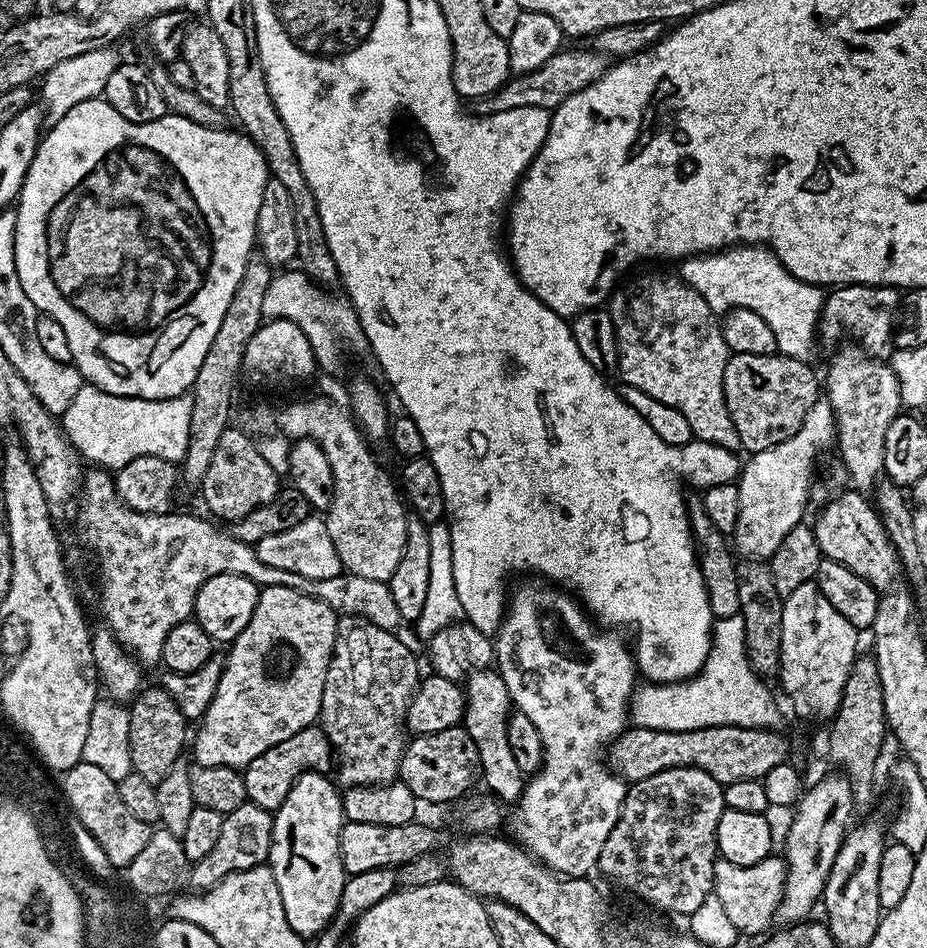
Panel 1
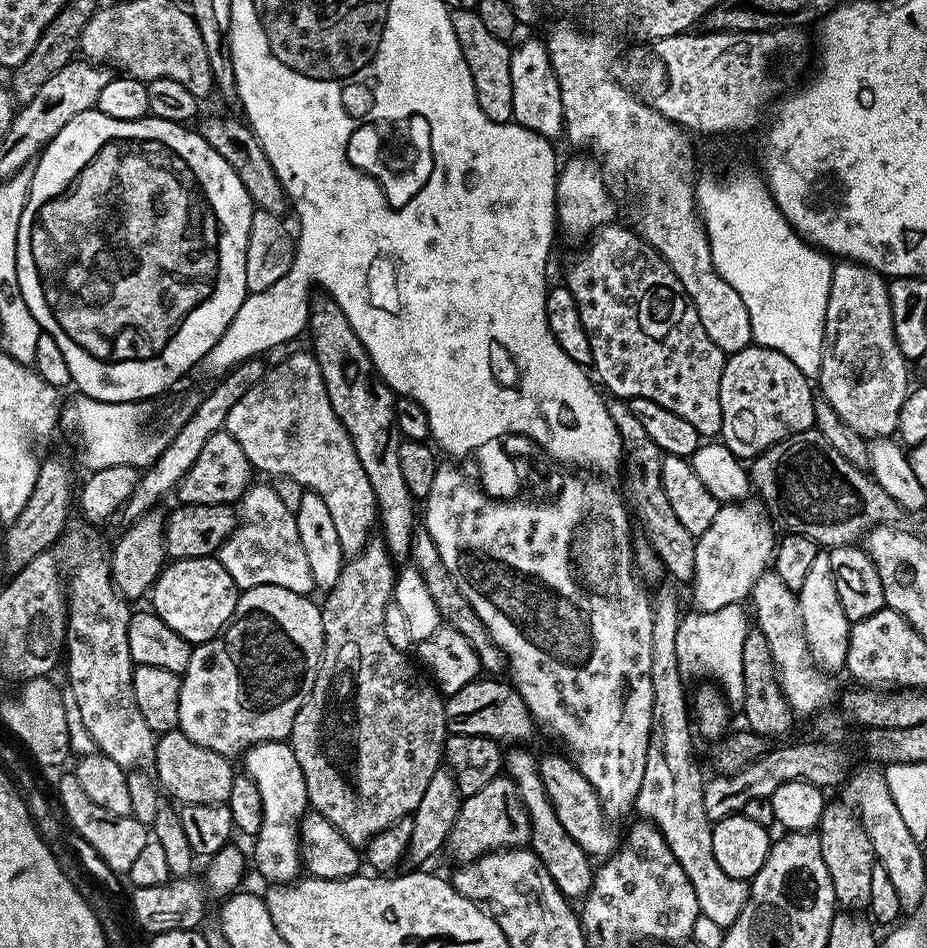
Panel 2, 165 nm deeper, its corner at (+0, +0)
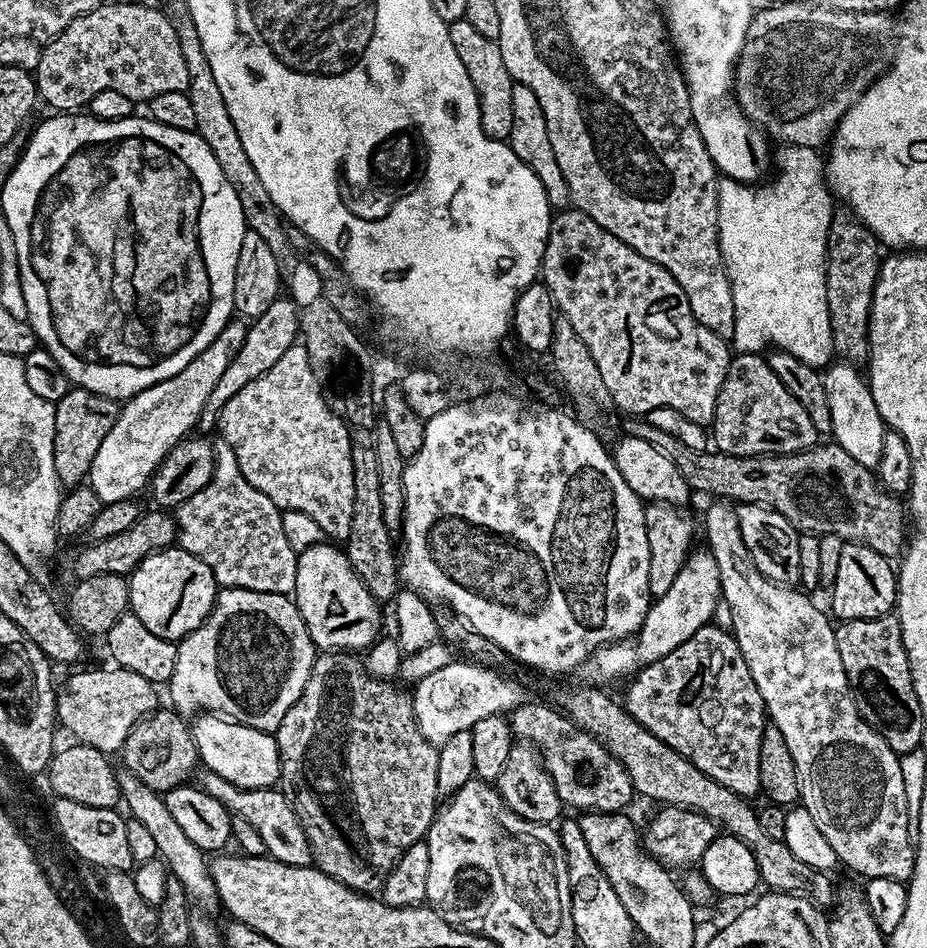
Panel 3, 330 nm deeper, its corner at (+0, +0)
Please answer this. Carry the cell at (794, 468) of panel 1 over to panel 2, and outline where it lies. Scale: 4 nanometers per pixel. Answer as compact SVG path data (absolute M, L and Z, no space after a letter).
M725 503L714 517L710 530L706 530L706 534L699 536L696 541L694 578L690 582L690 588L695 607L701 612L713 612L720 610L722 606L747 601L752 595L754 582L758 582L773 559L773 525L755 503L748 503Z

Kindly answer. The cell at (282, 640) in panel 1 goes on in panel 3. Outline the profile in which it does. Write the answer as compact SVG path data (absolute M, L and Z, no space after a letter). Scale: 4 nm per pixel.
M220 588L212 613L204 619L202 626L176 644L174 674L168 679L166 691L172 699L171 707L185 718L215 714L272 734L282 718L286 718L286 710L298 702L317 655L316 643L306 630L306 622L302 622L295 599L273 592Z

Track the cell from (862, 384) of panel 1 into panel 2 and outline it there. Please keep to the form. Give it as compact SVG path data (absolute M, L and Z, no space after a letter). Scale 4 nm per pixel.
M844 258L833 263L818 377L819 395L858 434L865 438L888 438L896 432L902 402L906 402L910 391L908 368L909 361L898 350L888 280L857 260Z

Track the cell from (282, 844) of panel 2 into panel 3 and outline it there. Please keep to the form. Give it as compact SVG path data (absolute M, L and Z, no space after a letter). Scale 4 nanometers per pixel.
M215 714L197 715L191 729L200 764L207 771L222 774L226 782L234 782L239 788L271 788L279 781L280 755L275 735Z

